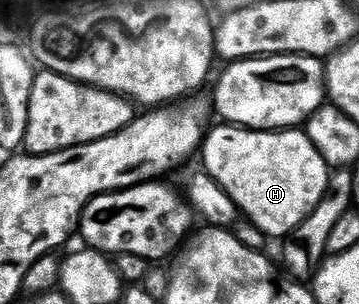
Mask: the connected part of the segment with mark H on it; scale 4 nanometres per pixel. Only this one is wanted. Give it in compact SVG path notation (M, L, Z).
M218 126L210 128L203 140L206 173L264 235L290 235L327 193L329 168L321 153L299 129L252 131L250 127Z

